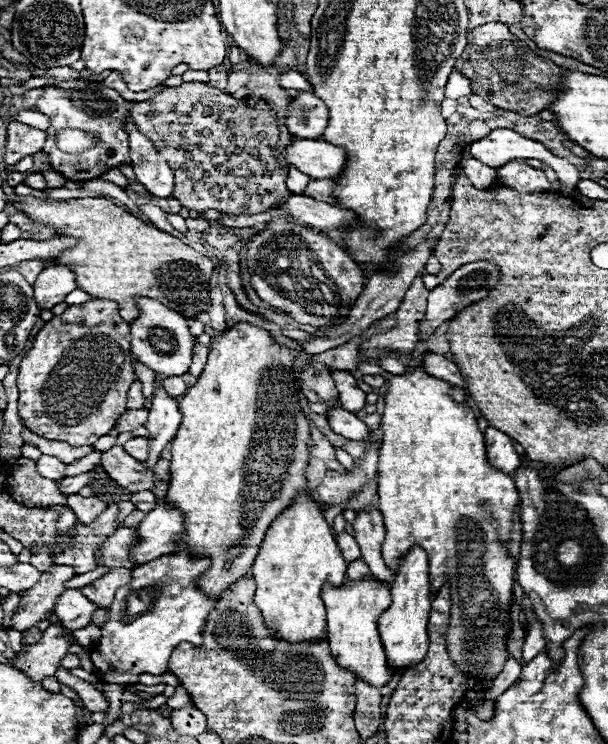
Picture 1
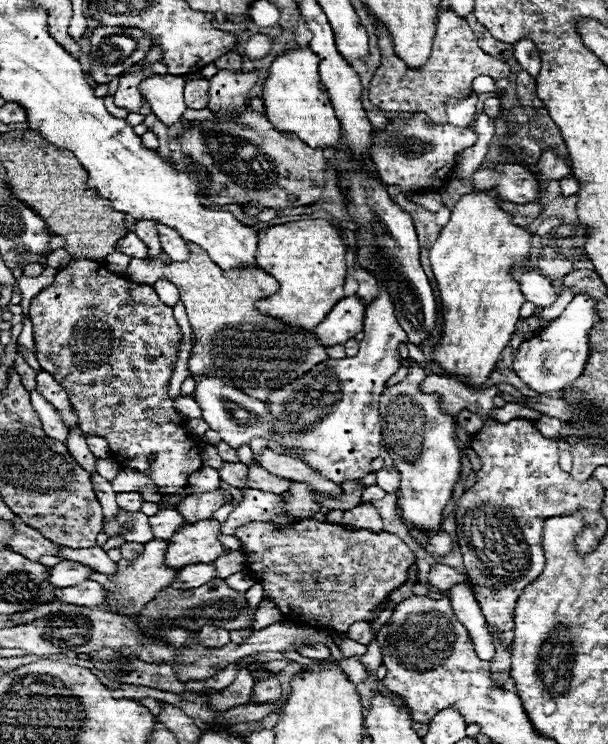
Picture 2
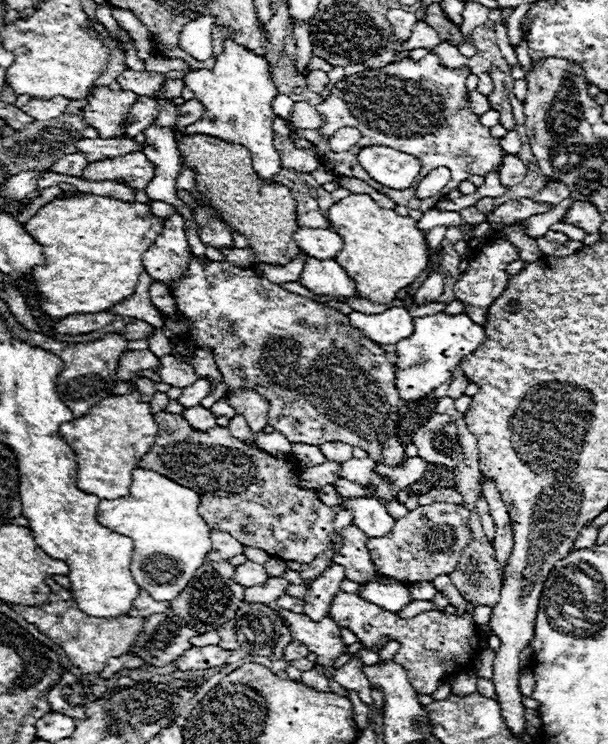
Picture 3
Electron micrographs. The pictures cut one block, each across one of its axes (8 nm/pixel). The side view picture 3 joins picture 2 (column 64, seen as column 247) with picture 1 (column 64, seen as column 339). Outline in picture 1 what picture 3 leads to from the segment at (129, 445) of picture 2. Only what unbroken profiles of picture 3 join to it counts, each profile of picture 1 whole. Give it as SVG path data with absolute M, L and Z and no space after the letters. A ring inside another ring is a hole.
M94 298L78 306L68 306L60 316L46 322L36 334L32 350L22 360L18 372L18 412L24 426L40 438L68 442L70 446L90 446L100 436L108 434L126 412L126 394L134 380L130 324L120 318L116 302Z

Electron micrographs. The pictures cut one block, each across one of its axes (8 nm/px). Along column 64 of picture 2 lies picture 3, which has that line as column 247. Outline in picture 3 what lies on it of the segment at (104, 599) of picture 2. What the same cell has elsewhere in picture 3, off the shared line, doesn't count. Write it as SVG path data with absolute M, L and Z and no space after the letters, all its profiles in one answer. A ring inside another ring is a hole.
M270 578L260 586L250 586L244 590L244 602L260 602L260 604L270 604L278 600L288 586L288 580L284 578Z

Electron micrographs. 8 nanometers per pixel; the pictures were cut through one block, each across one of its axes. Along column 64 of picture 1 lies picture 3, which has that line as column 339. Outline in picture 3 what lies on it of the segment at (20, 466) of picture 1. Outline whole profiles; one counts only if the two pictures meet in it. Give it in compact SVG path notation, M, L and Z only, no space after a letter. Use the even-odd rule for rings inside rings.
M324 486L324 488L316 488L316 494L320 498L322 504L328 504L328 506L338 506L340 504L340 494L334 490L334 486Z

